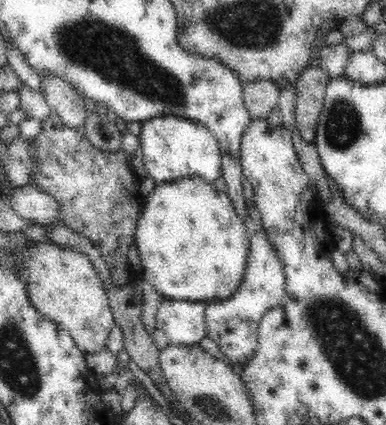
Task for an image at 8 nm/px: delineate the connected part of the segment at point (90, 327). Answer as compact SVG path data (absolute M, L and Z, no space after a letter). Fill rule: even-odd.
M50 241L36 242L35 246L27 244L26 247L30 252L30 261L26 267L28 271L23 276L28 280L27 291L31 302L40 315L58 322L86 355L102 352L115 325L115 316L107 288L91 259Z

